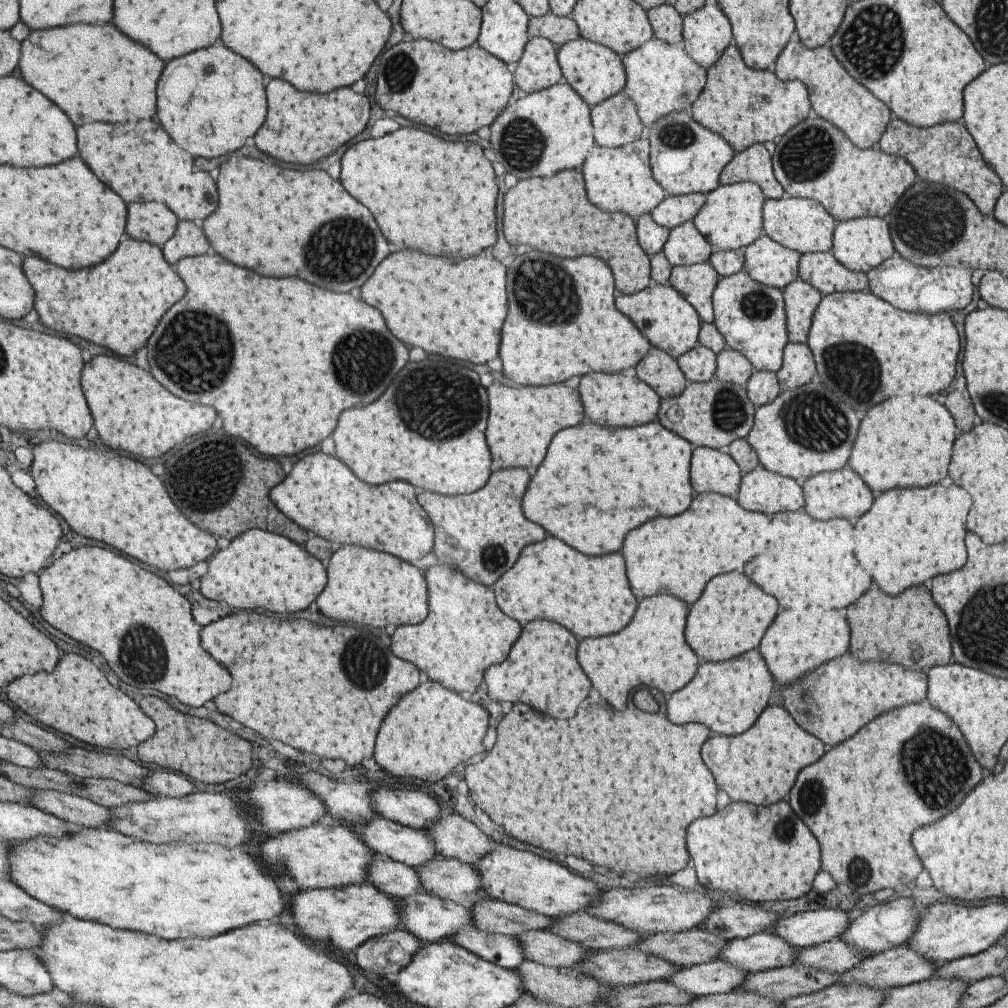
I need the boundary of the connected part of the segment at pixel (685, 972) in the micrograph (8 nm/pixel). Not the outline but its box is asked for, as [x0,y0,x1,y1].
[666,959,746,996]

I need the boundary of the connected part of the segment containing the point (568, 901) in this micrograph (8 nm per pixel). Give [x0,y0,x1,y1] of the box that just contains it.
[473,843,601,918]

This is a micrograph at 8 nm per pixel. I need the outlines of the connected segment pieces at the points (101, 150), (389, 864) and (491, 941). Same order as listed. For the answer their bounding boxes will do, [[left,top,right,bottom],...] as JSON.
[[77,120,194,204],[364,853,424,899],[444,924,526,970]]

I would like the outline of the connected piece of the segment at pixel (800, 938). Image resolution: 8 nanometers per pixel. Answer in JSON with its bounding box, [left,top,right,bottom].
[770,910,856,948]

